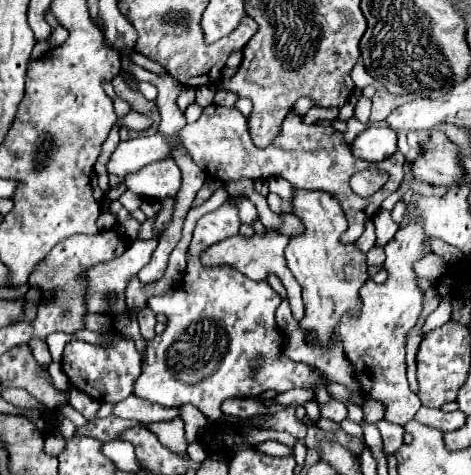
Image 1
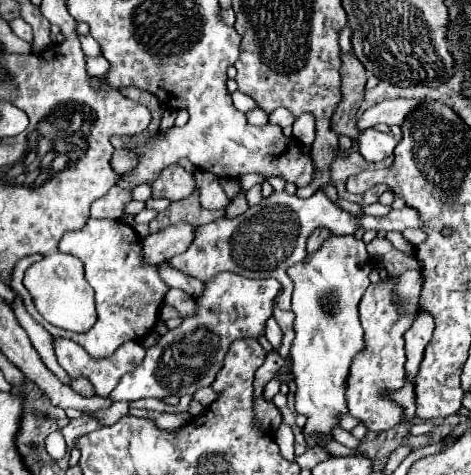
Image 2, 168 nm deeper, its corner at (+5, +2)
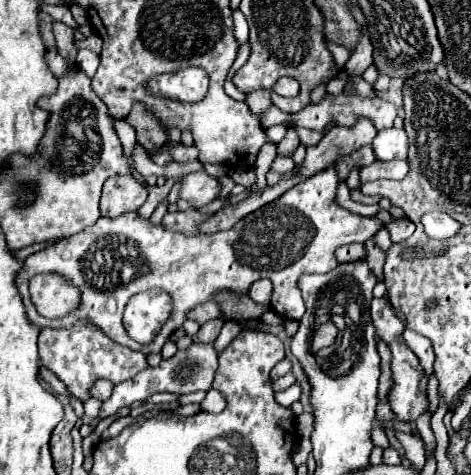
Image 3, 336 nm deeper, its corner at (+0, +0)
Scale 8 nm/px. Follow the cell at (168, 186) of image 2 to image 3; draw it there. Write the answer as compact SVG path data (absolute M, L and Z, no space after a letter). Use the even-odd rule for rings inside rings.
M192 172L180 180L180 198L188 200L192 208L210 204L218 192L218 180L210 178L206 172Z

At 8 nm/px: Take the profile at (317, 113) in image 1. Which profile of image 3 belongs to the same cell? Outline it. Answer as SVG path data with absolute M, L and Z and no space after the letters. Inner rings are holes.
M287 129L286 136L282 138L282 142L278 142L278 156L290 156L300 144L298 136L294 129Z

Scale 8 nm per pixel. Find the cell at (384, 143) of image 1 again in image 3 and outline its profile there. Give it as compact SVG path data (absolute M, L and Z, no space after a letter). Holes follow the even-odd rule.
M390 128L390 130L378 132L372 146L378 160L406 160L408 138L404 130Z

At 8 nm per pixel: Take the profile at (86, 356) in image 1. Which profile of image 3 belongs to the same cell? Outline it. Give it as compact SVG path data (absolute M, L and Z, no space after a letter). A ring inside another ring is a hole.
M84 322L76 324L76 328L70 330L50 330L50 328L40 330L38 348L40 348L40 362L46 368L50 368L68 386L68 390L82 402L88 398L88 388L92 386L94 380L106 378L112 384L120 384L124 380L130 380L144 368L148 368L146 356L142 352L110 342L108 336L102 336L98 328L88 326Z

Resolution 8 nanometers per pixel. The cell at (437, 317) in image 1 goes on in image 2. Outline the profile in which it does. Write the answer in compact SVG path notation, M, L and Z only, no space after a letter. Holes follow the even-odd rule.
M419 316L415 318L413 326L405 332L405 352L407 352L407 380L415 384L415 376L419 372L419 364L423 360L425 346L429 344L433 336L433 318L431 316Z

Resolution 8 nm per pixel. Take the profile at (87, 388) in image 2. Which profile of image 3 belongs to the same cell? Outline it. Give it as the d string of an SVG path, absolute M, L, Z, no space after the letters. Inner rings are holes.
M96 380L94 384L92 384L92 388L90 388L90 396L94 396L94 398L98 398L98 400L108 400L110 398L110 394L112 394L112 382L108 382L108 380Z

